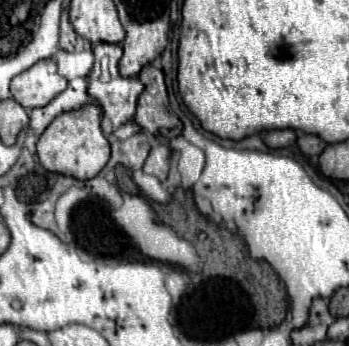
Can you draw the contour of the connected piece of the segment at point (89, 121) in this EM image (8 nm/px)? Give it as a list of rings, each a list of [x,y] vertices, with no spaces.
[[[86,104],[82,108],[62,112],[60,116],[56,116],[36,142],[42,166],[50,172],[66,174],[76,180],[94,178],[110,158],[110,144],[100,128],[100,122],[102,122],[102,108],[98,104]]]

